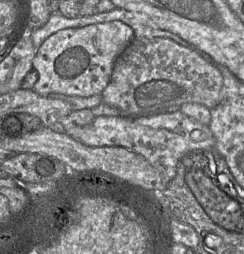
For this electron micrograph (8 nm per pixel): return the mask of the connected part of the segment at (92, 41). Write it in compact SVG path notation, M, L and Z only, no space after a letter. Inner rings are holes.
M118 20L55 32L37 49L33 59L33 68L38 72L33 90L41 96L101 94L110 81L115 61L134 38L133 29Z

